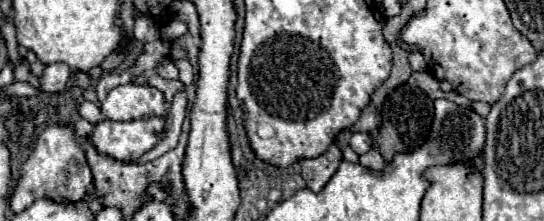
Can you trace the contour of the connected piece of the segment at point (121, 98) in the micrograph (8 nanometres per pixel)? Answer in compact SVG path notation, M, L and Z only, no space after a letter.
M134 84L114 88L108 98L100 104L100 110L110 120L140 120L148 116L168 116L166 102L160 90Z

